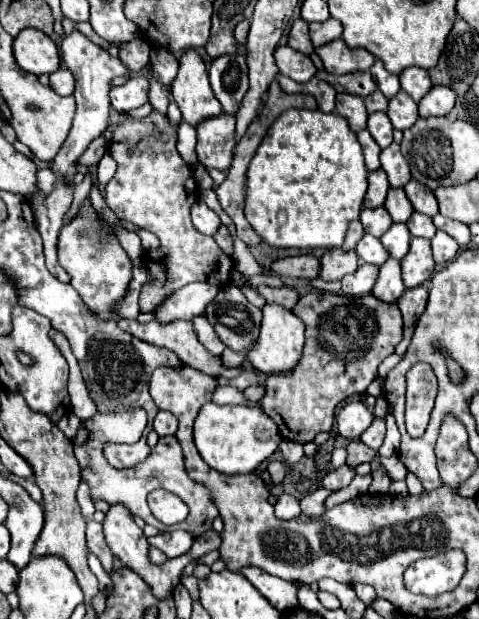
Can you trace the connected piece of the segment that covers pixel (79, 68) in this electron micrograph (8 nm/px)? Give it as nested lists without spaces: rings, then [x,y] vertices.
[[[74,31],[72,35],[68,35],[62,41],[60,49],[62,49],[62,59],[64,59],[66,67],[76,77],[76,117],[73,119],[70,135],[64,141],[58,155],[52,159],[50,169],[60,179],[66,179],[70,185],[74,185],[74,175],[78,173],[78,167],[76,167],[78,157],[88,149],[90,141],[96,139],[98,135],[102,135],[106,129],[106,119],[108,119],[108,111],[110,111],[110,103],[108,103],[110,81],[118,75],[126,75],[128,69],[120,63],[118,57],[110,57],[106,49],[94,45],[80,31]]]

